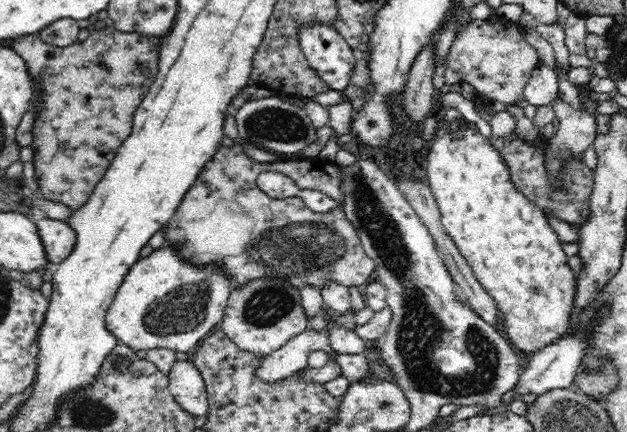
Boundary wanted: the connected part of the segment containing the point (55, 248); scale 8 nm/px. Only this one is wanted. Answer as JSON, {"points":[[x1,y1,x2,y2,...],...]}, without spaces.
{"points":[[48,217,40,219,35,225,37,225,37,231,43,242,45,256,49,260,50,266,53,267,67,259,75,245,75,230,71,229,71,226,63,220]]}

